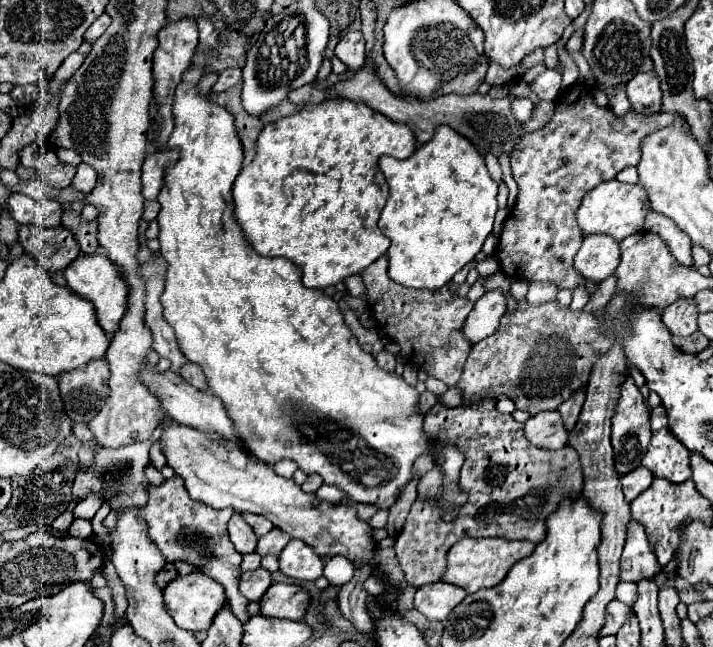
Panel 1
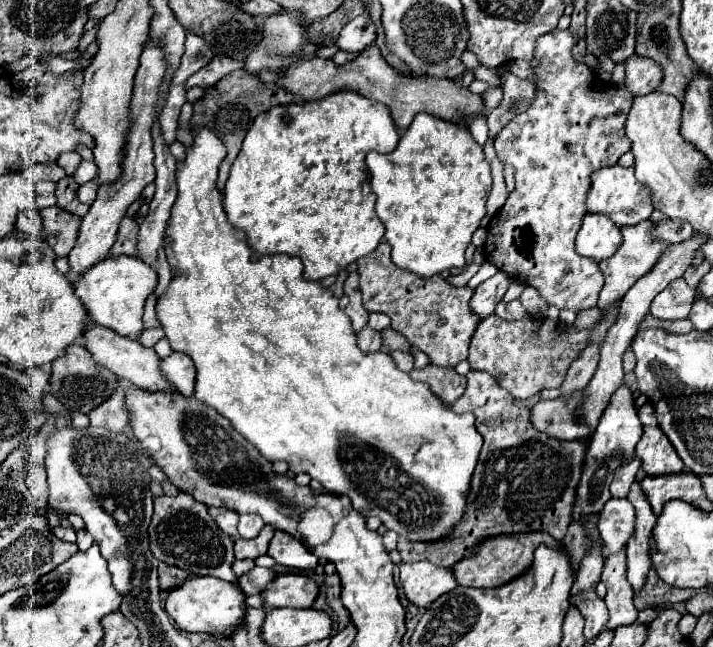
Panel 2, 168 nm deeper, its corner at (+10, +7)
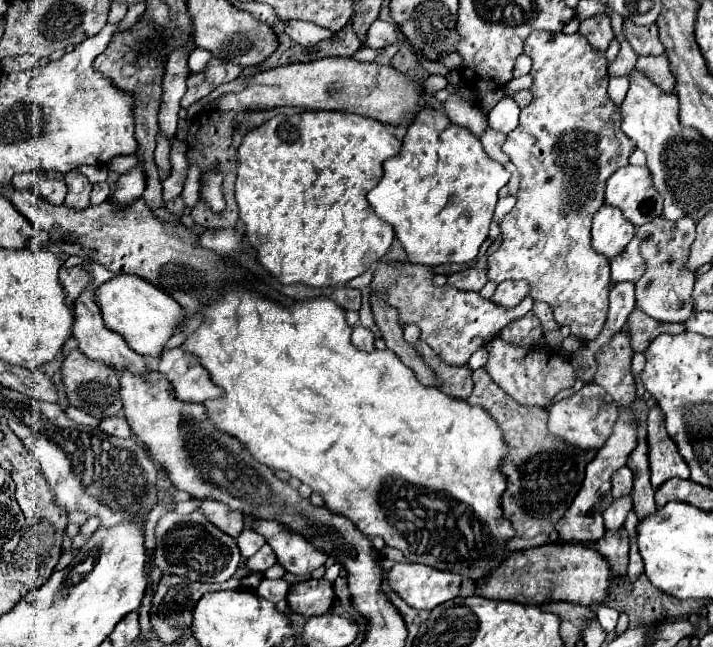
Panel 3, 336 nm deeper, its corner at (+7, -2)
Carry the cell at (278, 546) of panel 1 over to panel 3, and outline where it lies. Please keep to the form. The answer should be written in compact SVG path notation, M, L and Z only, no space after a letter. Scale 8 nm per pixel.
M265 544L265 546L261 546L261 548L257 550L257 554L253 554L251 558L245 560L245 566L247 566L247 570L265 572L265 570L271 568L275 562L277 562L277 560L275 560L275 554L273 554L271 546Z

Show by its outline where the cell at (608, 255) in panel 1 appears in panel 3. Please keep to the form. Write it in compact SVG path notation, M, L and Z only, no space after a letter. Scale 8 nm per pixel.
M601 206L593 218L591 230L591 246L597 254L603 254L607 260L617 258L629 240L635 236L635 226L625 222L621 210L613 210L613 206Z

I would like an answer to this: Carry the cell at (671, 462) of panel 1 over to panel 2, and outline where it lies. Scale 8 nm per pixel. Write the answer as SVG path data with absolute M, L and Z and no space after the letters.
M650 401L638 409L638 417L642 421L644 435L636 445L636 457L642 461L644 473L666 475L666 473L682 471L684 469L682 459L678 457L676 449L670 445L670 439L660 429Z

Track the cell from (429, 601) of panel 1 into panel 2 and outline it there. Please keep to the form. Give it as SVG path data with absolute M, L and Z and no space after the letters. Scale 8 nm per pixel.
M418 561L418 563L400 563L400 583L404 587L404 593L408 597L410 603L418 605L418 607L426 607L430 605L432 601L436 601L440 595L452 591L458 583L456 583L456 577L452 573L452 569L446 569L446 567L440 567L440 565L434 565L430 561Z

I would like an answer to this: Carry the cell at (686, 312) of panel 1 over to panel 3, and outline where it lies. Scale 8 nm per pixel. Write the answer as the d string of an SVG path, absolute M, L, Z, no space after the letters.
M661 216L645 226L639 226L637 236L641 238L641 256L647 264L647 272L635 284L637 306L659 322L687 322L687 318L693 314L691 290L695 274L685 270L685 258L695 238L695 222L691 218L669 222Z

